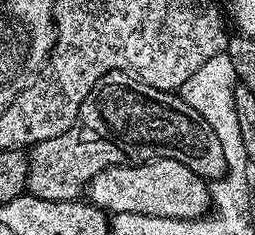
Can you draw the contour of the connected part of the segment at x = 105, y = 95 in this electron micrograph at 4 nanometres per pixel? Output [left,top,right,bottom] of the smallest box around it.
[27,72,227,200]

